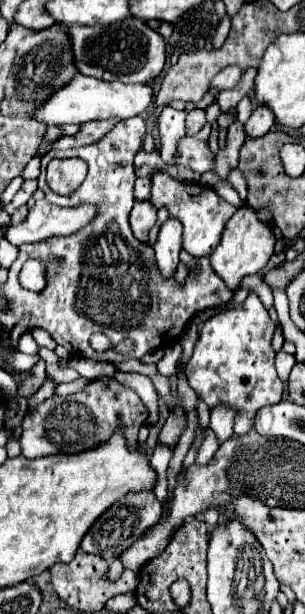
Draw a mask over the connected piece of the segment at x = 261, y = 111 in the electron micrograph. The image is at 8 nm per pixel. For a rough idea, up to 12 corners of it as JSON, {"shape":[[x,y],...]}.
{"shape":[[258,104],[244,124],[246,136],[264,136],[274,126],[272,110]]}

